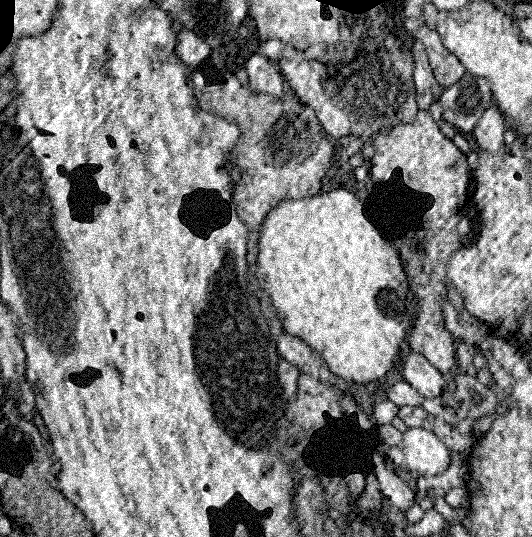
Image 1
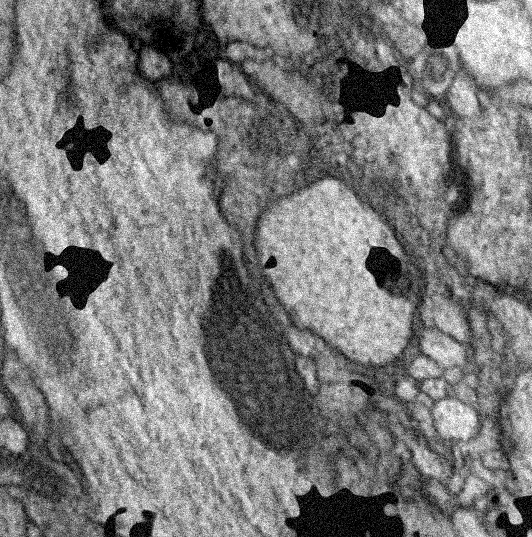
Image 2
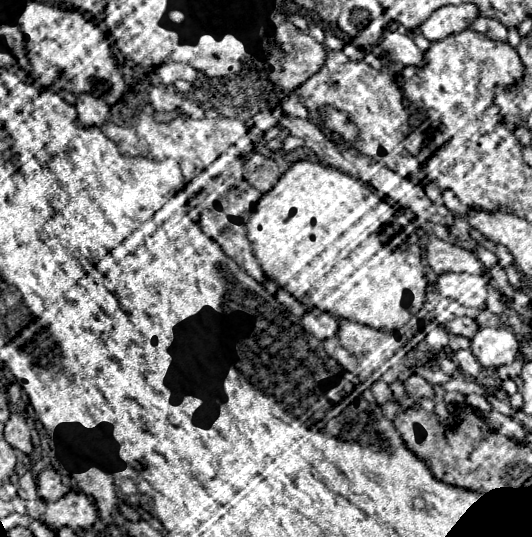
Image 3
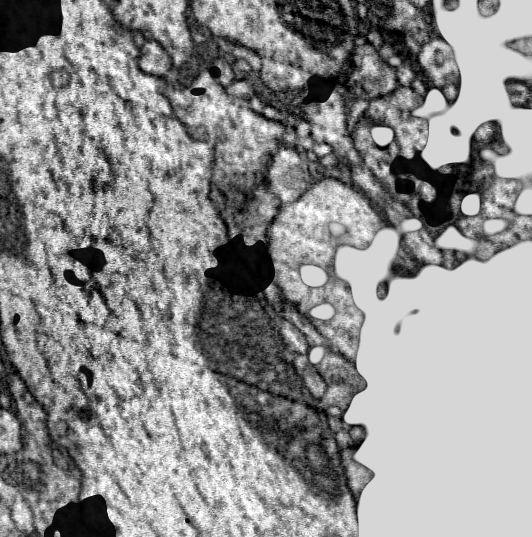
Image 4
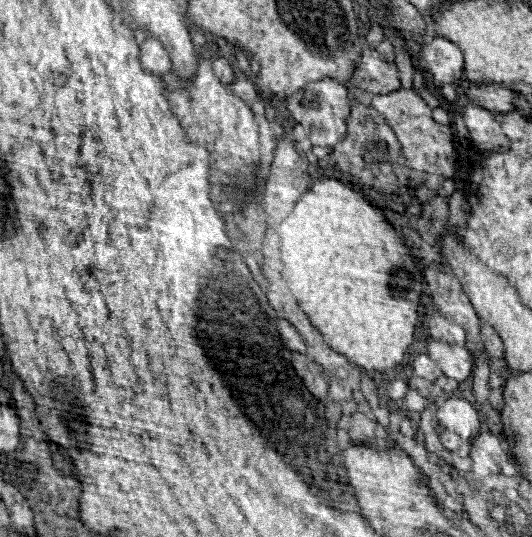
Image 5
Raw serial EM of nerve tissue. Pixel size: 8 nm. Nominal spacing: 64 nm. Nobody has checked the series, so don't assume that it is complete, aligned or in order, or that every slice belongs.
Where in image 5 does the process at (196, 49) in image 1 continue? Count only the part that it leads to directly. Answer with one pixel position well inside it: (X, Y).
(153, 56)

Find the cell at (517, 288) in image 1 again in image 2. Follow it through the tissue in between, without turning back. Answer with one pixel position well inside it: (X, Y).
(499, 238)

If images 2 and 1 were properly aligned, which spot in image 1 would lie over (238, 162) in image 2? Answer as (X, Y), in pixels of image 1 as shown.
(257, 159)

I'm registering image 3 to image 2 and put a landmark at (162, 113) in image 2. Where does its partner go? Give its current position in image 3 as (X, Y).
(117, 156)

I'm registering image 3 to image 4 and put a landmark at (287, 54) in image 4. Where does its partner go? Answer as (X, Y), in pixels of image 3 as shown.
(215, 59)

